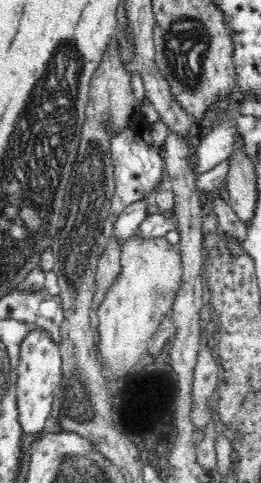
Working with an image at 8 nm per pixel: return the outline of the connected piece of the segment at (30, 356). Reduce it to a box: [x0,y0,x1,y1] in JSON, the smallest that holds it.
[17,328,62,433]

